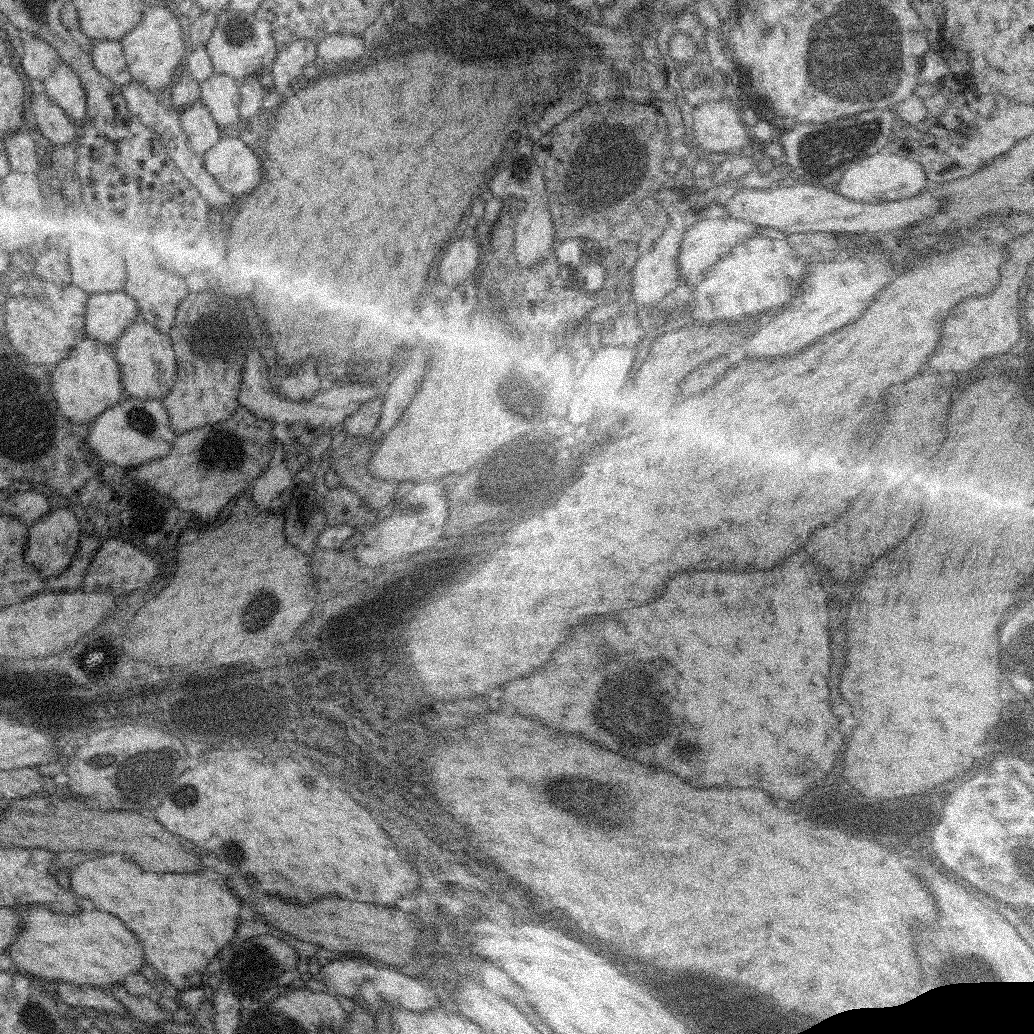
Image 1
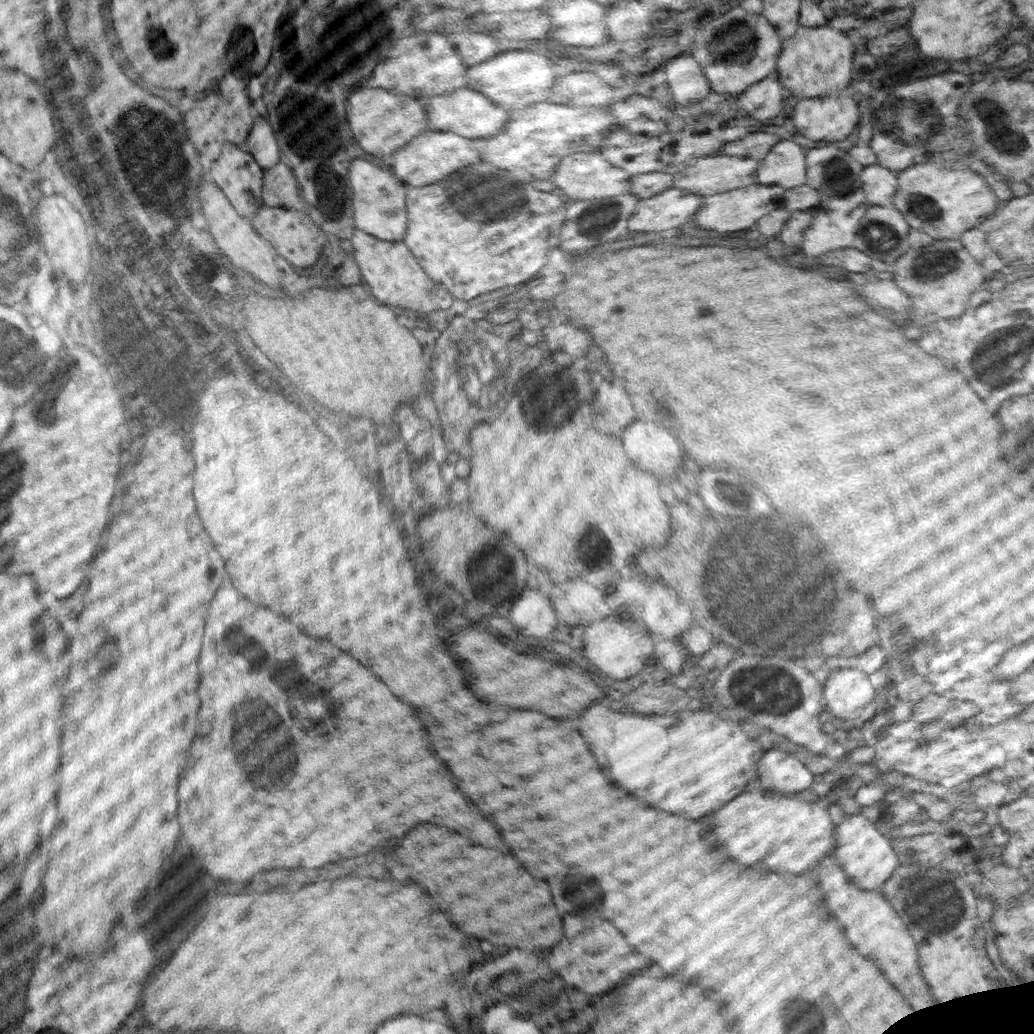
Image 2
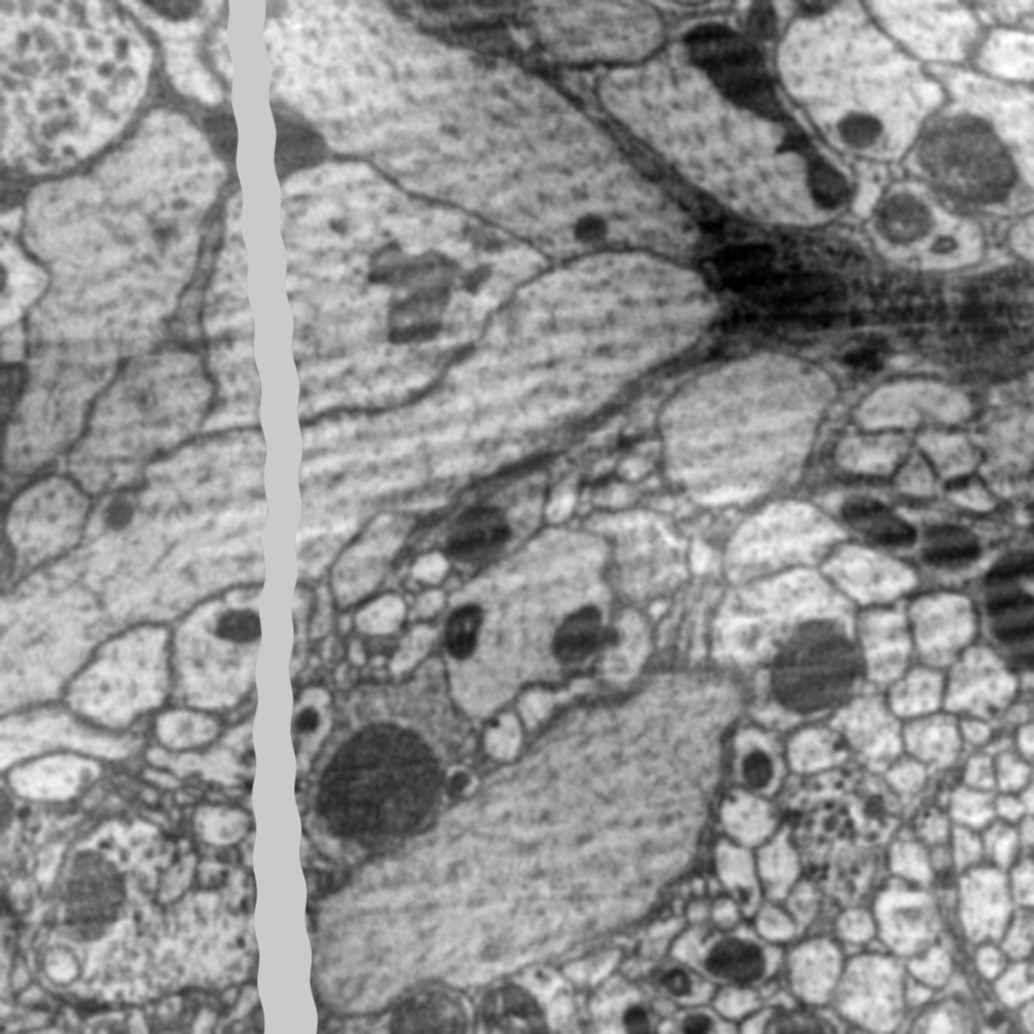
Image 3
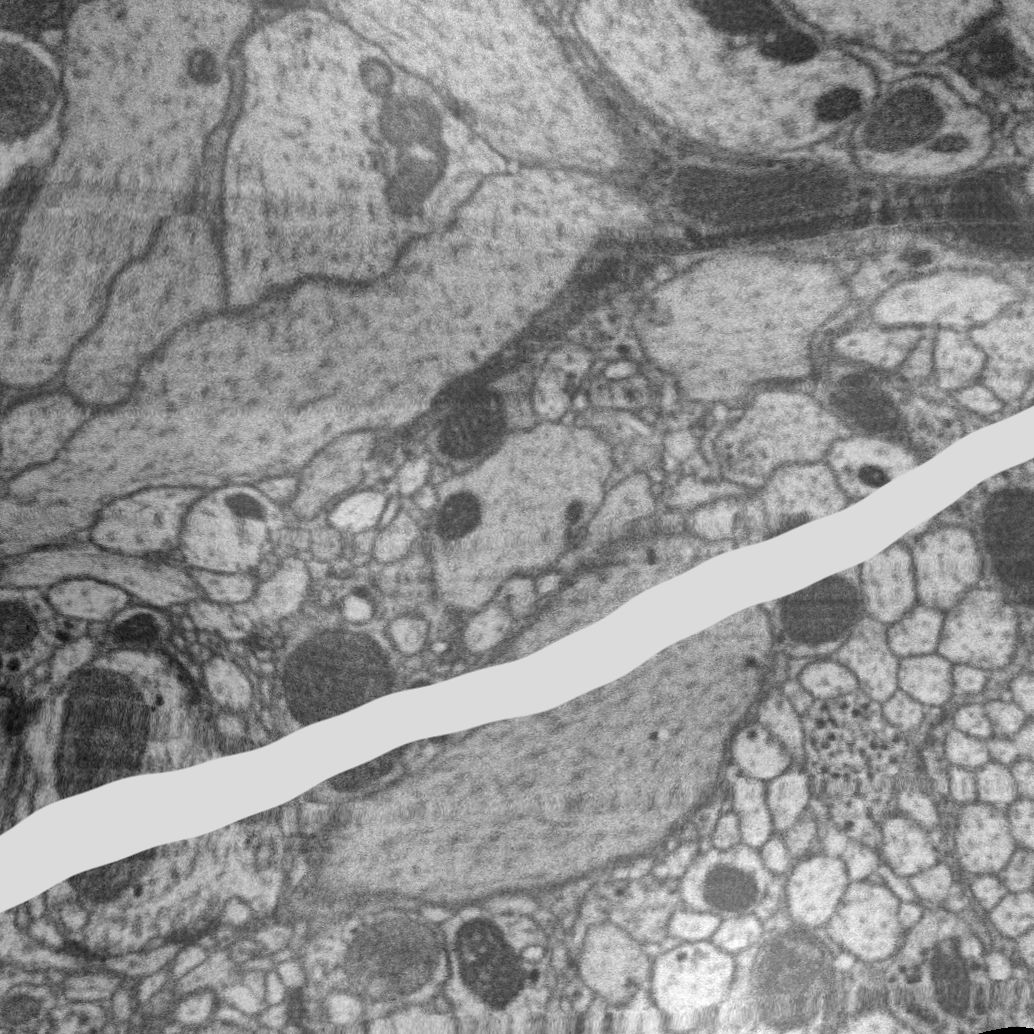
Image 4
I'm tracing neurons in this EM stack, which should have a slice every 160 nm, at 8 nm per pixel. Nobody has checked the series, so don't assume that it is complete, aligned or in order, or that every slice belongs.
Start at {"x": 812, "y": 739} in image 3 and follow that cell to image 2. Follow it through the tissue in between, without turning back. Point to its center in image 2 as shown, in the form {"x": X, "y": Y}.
{"x": 589, "y": 180}

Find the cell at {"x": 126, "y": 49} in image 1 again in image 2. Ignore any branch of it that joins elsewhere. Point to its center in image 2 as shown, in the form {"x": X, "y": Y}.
{"x": 826, "y": 118}

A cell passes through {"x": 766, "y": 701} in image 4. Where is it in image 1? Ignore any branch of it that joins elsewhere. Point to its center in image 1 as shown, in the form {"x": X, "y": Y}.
{"x": 164, "y": 121}

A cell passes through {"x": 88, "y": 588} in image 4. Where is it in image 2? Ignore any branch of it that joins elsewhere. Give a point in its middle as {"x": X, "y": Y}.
{"x": 871, "y": 864}

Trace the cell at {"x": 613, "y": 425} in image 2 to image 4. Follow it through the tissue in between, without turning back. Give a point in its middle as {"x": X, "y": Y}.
{"x": 517, "y": 592}

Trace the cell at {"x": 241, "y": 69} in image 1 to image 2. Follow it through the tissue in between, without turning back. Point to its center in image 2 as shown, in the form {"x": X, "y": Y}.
{"x": 832, "y": 169}

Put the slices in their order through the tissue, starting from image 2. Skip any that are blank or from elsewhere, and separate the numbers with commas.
2, 3, 4, 1

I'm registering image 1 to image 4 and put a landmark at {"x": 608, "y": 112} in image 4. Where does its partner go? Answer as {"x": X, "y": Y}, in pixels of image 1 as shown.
{"x": 365, "y": 777}

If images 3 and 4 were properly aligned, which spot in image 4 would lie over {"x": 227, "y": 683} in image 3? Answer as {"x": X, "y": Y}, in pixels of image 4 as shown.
{"x": 235, "y": 556}

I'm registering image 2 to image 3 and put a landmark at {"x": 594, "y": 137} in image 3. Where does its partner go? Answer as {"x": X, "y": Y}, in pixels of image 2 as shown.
{"x": 110, "y": 575}

